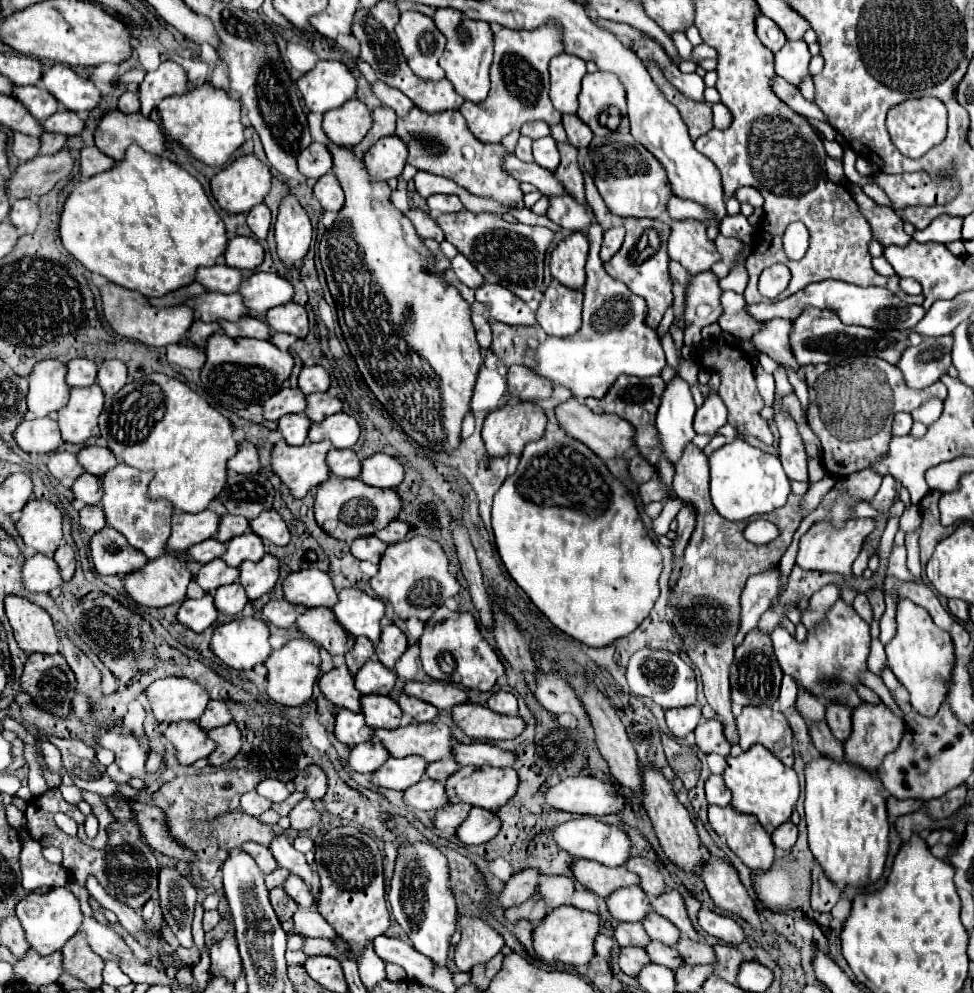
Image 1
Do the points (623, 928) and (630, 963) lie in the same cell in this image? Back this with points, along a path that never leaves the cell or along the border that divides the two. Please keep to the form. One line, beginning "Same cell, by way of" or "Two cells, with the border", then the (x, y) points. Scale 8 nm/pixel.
Two cells, with the border (621, 947), (635, 946), (645, 948)

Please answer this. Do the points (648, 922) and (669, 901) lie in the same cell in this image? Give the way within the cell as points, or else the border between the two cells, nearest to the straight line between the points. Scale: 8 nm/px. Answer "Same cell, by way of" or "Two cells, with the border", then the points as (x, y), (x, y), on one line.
Two cells, with the border (653, 911), (670, 920), (680, 930), (681, 937)

